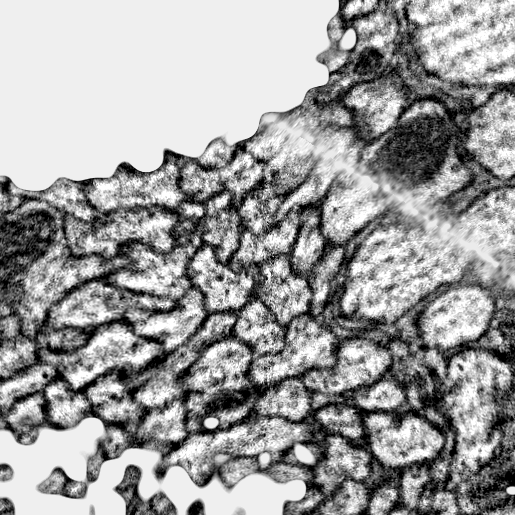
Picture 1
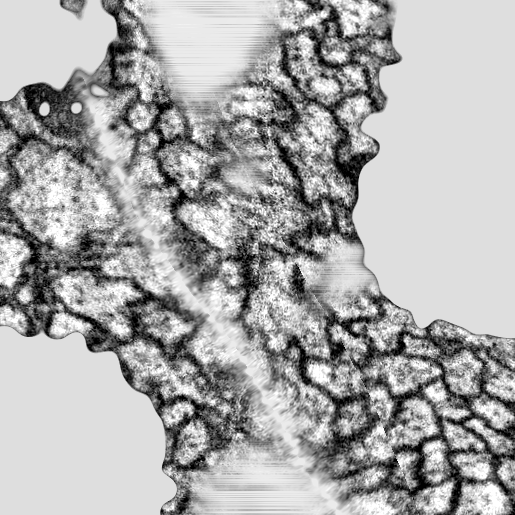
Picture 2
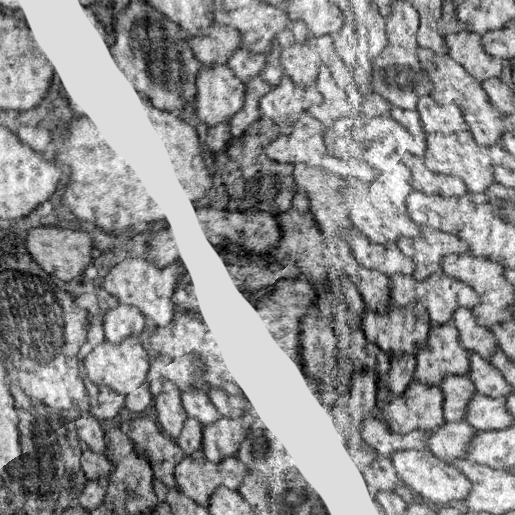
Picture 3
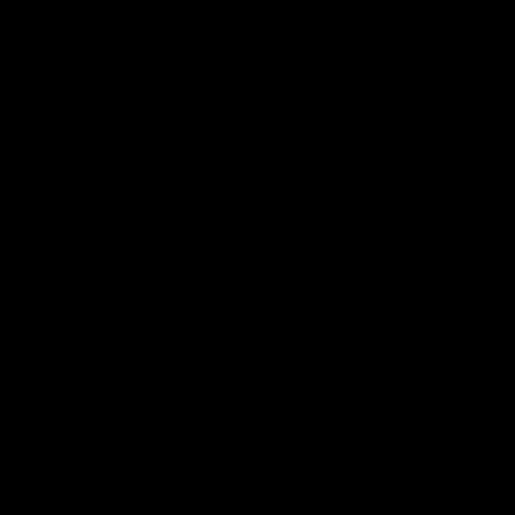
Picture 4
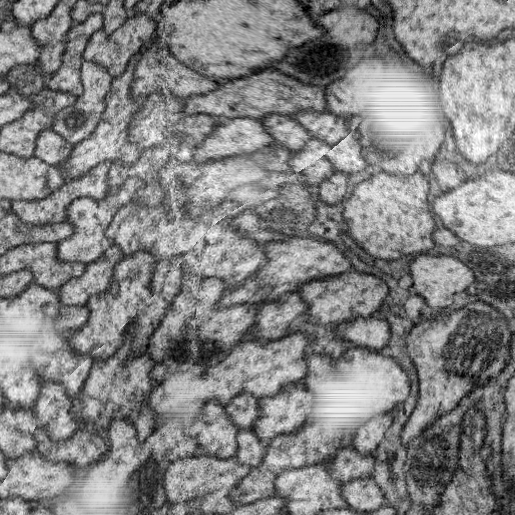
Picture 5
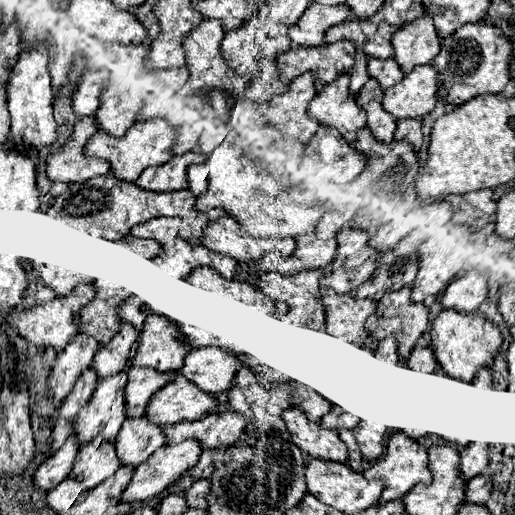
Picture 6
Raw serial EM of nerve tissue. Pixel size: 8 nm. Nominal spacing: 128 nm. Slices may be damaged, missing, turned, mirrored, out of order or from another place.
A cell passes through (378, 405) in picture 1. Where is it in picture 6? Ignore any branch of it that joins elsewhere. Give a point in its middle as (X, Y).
(469, 292)

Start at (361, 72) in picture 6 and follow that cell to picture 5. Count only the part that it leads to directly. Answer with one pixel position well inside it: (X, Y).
(241, 136)

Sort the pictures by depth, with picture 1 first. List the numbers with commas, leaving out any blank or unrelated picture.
1, 5, 2, 3, 6

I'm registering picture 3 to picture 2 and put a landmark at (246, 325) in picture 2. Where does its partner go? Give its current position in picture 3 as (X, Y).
(324, 288)

